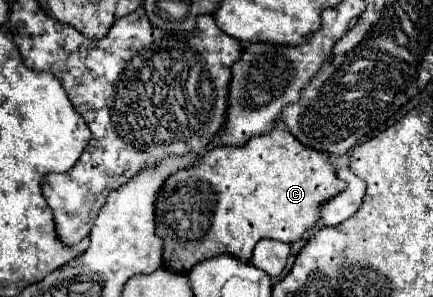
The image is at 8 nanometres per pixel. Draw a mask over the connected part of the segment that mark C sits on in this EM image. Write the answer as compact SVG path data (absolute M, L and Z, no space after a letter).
M271 130L269 134L251 138L245 146L215 146L207 150L193 168L181 168L163 182L163 190L155 202L155 230L163 240L163 268L187 274L195 264L229 254L241 262L249 262L259 240L271 238L293 244L303 238L319 220L319 206L335 198L345 188L329 162L329 154L305 148L287 130Z

